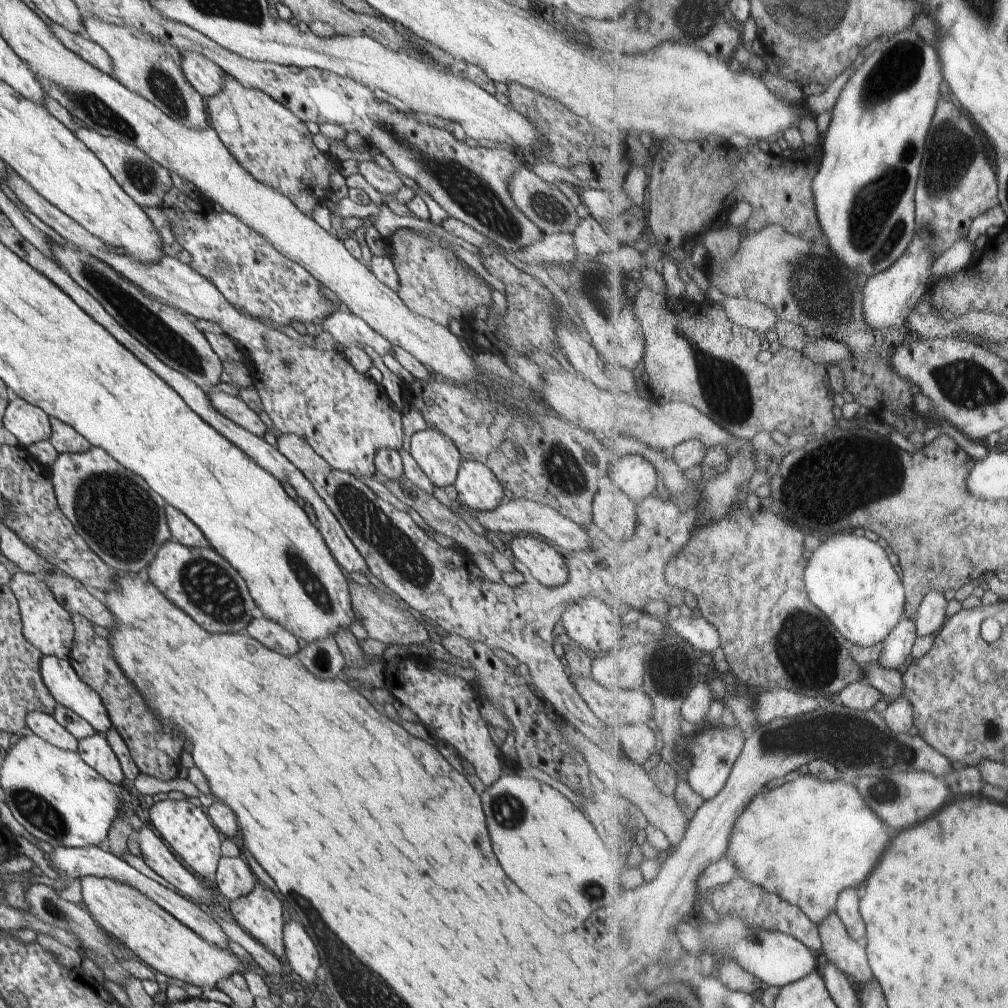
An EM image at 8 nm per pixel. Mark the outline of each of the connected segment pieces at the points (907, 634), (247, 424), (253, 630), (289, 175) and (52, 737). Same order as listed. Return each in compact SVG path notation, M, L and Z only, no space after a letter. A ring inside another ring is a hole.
M906 618L895 632L885 641L882 658L874 664L884 664L886 668L898 669L914 652L918 642L919 630L917 620Z
M208 389L206 392L210 404L220 412L221 416L232 420L247 432L259 434L260 436L266 433L267 427L260 420L259 414L248 408L239 397L230 396L226 392L220 392L220 390Z
M255 613L246 630L252 639L262 642L266 648L283 656L290 657L297 654L302 645L290 632L280 627L280 624L276 624L274 620L270 620L260 613Z
M228 74L224 78L222 90L210 98L206 98L204 104L206 104L209 126L216 130L220 141L226 146L228 152L236 158L240 166L256 180L260 180L262 184L288 196L288 199L292 200L300 212L312 217L314 208L323 203L332 193L328 178L338 175L340 162L329 154L320 152L314 146L313 135L306 124L268 94L256 90L256 88L245 88L238 80Z
M30 712L25 717L25 724L42 740L57 748L78 752L79 741L56 722L50 714L42 712Z

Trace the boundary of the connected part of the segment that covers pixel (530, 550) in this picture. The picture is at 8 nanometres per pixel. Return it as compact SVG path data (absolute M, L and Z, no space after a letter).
M518 536L512 540L512 553L530 570L534 579L546 587L558 587L567 582L568 570L565 559L554 546L541 537Z

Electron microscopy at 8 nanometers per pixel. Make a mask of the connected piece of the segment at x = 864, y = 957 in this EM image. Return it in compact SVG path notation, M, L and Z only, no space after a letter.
M838 911L820 926L825 943L823 952L831 962L836 962L860 987L864 982L876 978L866 941L856 939L850 934Z

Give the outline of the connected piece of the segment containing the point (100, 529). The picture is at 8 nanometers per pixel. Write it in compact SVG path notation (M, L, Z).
M91 447L82 453L60 453L50 470L60 510L72 522L76 533L82 536L90 550L118 575L135 574L143 568L148 568L160 546L171 540L164 510L167 503L157 496L140 476L118 464L102 448Z

